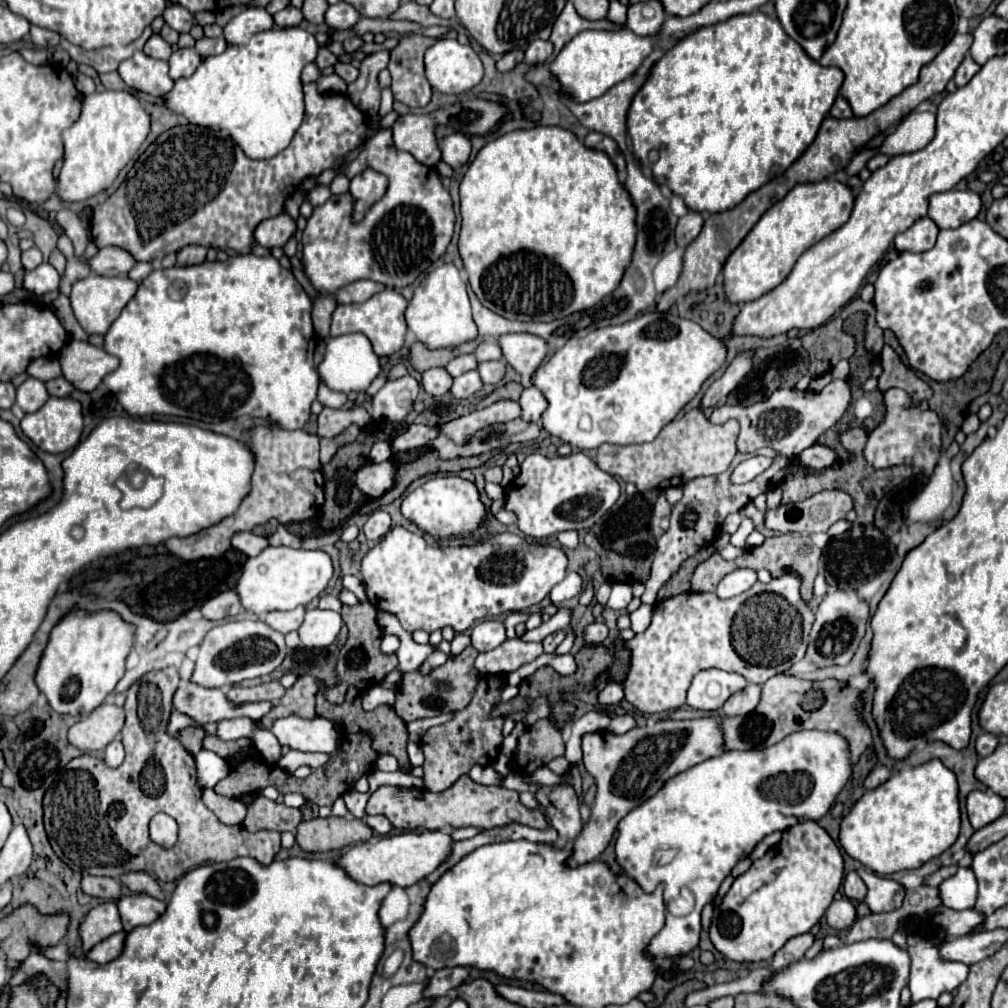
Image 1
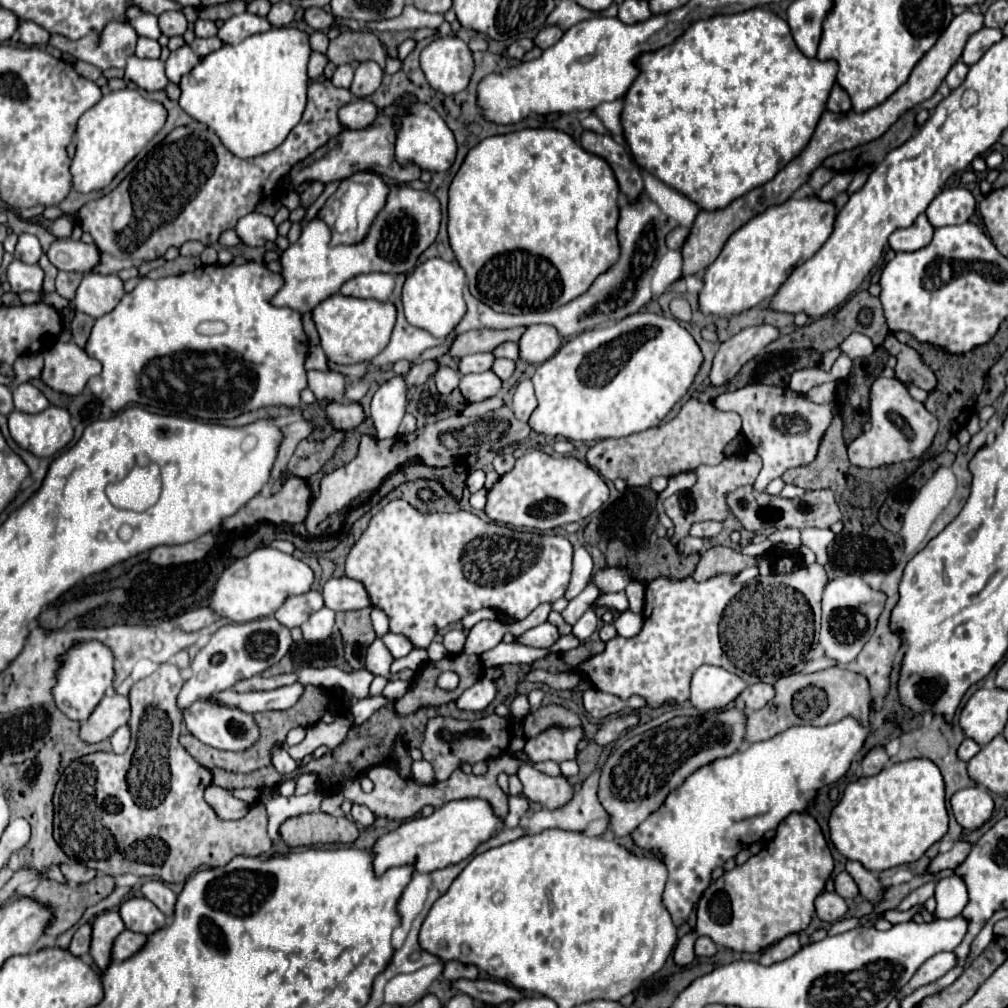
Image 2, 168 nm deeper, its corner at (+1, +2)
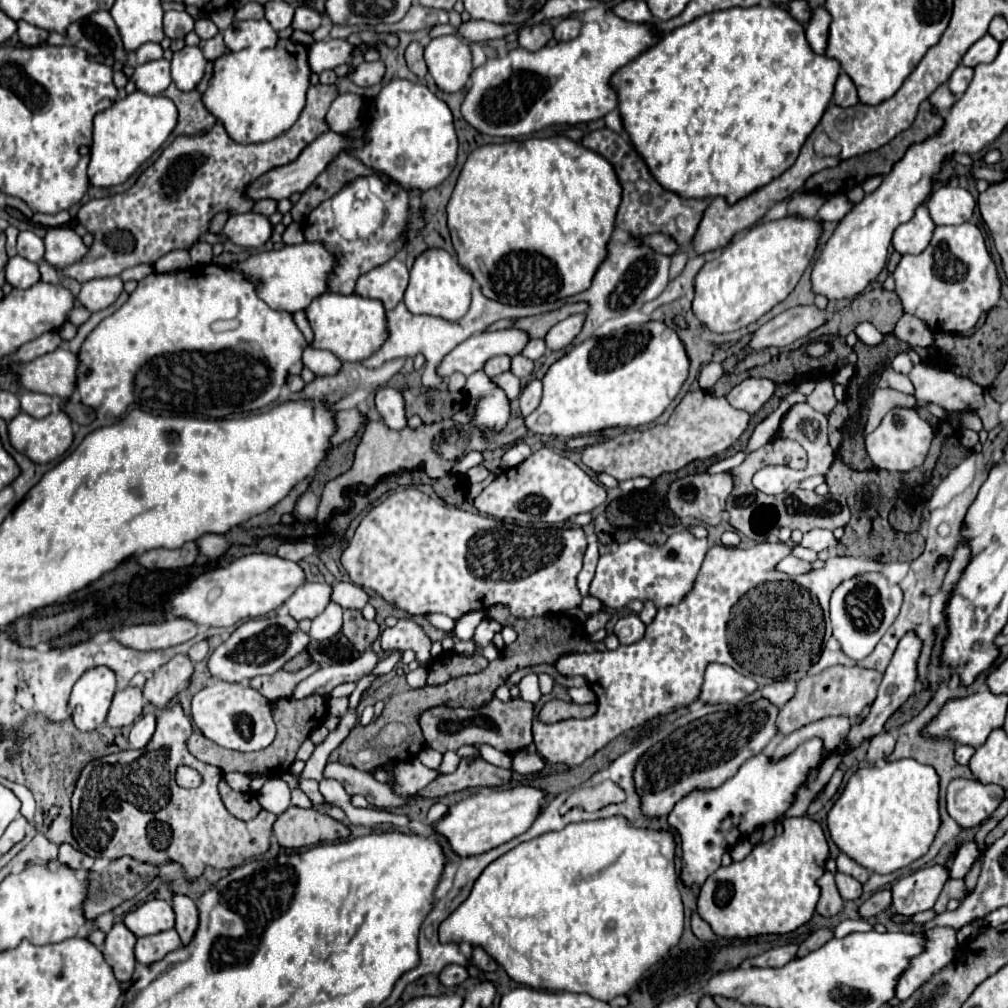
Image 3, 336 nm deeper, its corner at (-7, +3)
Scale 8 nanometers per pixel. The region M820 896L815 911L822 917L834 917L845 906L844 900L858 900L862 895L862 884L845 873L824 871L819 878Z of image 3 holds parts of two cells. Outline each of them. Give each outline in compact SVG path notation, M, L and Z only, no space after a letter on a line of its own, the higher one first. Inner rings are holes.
M824 871L819 878L820 896L815 911L822 917L834 917L840 913L845 906L835 884L835 874L831 871Z
M837 872L835 874L835 884L844 900L858 900L862 895L862 884L851 875Z

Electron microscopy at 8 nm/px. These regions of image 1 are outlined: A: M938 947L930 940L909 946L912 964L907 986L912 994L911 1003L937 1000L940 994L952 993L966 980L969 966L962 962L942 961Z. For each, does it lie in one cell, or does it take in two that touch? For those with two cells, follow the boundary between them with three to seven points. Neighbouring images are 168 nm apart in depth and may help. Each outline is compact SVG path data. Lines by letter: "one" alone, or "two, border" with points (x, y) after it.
A: one

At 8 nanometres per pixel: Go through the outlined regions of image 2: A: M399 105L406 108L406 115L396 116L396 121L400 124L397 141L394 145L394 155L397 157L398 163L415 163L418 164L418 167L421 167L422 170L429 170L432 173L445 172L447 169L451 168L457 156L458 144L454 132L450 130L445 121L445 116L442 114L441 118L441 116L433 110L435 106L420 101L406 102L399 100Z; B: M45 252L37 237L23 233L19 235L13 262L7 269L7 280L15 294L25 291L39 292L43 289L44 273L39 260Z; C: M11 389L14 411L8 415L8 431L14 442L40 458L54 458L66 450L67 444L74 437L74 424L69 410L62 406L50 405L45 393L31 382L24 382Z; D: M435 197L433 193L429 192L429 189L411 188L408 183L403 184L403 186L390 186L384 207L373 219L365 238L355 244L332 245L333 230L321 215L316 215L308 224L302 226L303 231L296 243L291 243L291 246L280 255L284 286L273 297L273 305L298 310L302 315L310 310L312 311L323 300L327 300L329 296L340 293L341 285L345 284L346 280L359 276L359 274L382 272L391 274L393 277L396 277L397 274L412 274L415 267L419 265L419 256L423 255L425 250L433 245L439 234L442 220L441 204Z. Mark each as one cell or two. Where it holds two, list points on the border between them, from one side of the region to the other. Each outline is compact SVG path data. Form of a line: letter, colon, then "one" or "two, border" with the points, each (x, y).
A: one
B: two, border (14, 259), (20, 259), (26, 263), (38, 263)
C: two, border (50, 405), (36, 413), (14, 410)
D: one

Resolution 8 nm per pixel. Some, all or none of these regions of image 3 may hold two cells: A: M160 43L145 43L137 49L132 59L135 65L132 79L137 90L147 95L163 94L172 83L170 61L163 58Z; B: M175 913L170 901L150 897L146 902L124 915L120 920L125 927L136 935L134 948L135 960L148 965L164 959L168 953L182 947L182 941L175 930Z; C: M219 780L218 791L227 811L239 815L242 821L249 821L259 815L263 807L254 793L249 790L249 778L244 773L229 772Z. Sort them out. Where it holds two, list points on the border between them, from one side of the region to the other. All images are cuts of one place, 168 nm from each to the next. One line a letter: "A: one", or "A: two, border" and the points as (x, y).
A: two, border (162, 58), (148, 61), (135, 64)
B: two, border (173, 928), (154, 934), (136, 938)
C: two, border (225, 782), (238, 792), (250, 792)

